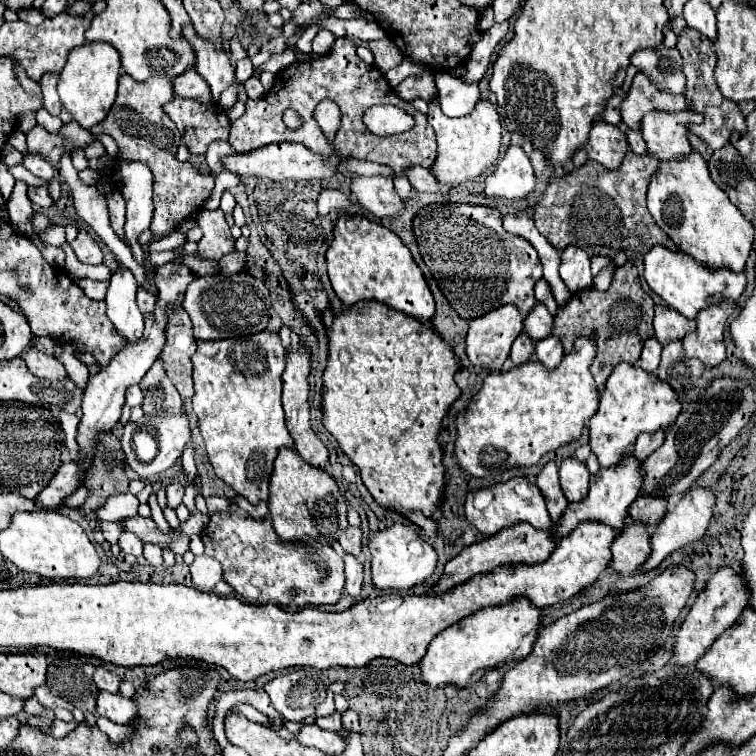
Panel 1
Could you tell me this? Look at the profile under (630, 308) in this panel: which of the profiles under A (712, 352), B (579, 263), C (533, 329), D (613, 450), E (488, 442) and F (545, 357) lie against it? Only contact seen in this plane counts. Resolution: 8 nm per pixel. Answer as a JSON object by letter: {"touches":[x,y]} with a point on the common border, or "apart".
{"A":"apart","B":{"touches":[582,289]},"C":{"touches":[552,324]},"D":{"touches":[614,368]},"E":{"touches":[592,358]},"F":{"touches":[560,341]}}

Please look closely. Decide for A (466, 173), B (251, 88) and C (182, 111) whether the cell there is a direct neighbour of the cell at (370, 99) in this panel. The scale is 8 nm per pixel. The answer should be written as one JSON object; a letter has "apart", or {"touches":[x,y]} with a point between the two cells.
{"A":{"touches":[435,138]},"B":{"touches":[257,99]},"C":{"touches":[229,130]}}

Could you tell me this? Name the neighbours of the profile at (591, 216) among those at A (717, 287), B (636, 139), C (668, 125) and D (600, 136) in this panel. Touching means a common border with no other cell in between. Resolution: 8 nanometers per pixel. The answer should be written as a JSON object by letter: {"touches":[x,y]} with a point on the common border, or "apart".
{"A":{"touches":[662,247]},"B":{"touches":[638,154]},"C":{"touches":[655,156]},"D":{"touches":[608,168]}}

